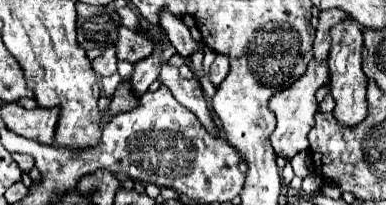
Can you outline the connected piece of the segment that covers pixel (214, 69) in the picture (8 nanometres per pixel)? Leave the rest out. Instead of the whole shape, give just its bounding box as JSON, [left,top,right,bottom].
[208,55,230,87]

